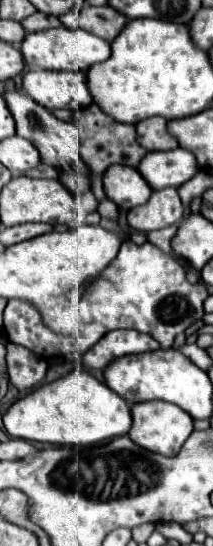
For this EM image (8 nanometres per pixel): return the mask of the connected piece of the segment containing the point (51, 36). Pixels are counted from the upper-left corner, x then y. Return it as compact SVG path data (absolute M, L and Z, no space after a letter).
M61 26L61 28L51 28L51 30L27 34L23 44L21 44L21 54L29 66L35 62L37 68L45 68L45 70L73 70L73 72L81 70L81 72L87 72L93 64L105 62L111 56L111 44L107 40L91 34L91 32L81 30L81 28L71 30L67 26Z

